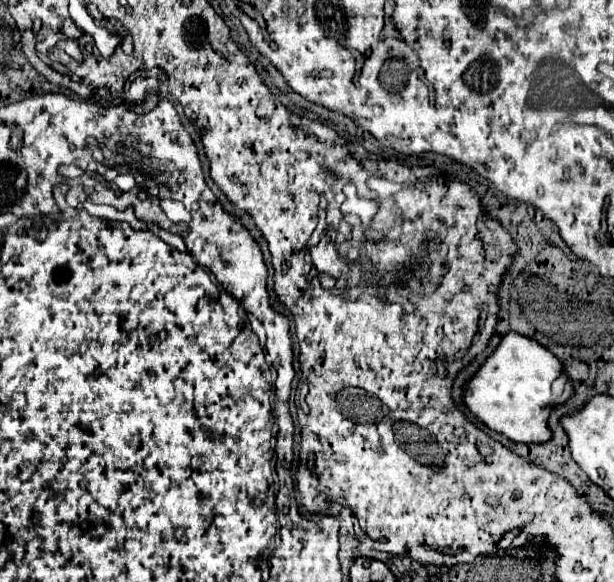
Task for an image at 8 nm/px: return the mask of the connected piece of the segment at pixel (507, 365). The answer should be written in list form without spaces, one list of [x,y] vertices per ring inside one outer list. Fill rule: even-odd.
[[[511,331],[469,381],[465,405],[491,431],[503,433],[515,443],[545,443],[551,439],[551,411],[573,397],[573,383],[565,385],[563,391],[553,391],[553,383],[561,377],[561,373],[561,361],[557,361],[549,349]]]

